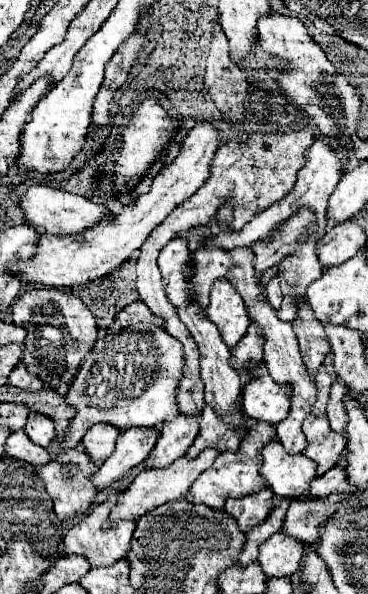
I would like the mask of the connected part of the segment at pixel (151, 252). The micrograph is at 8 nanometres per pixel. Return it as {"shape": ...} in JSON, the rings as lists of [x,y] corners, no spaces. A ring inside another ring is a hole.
{"shape":[[[297,127],[295,131],[287,131],[287,133],[251,133],[249,141],[243,141],[243,143],[229,141],[221,145],[211,163],[209,179],[187,201],[177,205],[177,209],[171,211],[155,231],[151,231],[151,235],[145,239],[145,243],[139,249],[137,293],[141,301],[149,307],[149,311],[165,321],[165,331],[171,333],[177,341],[181,341],[185,349],[183,379],[179,379],[179,389],[177,389],[177,407],[185,415],[197,415],[205,407],[203,381],[199,375],[199,349],[195,349],[195,341],[189,335],[189,329],[179,321],[175,307],[165,297],[161,275],[157,269],[157,255],[167,245],[167,241],[171,241],[171,237],[177,237],[179,233],[185,233],[191,227],[199,227],[215,221],[215,211],[219,211],[219,205],[227,201],[227,197],[231,197],[231,207],[233,207],[231,231],[235,231],[235,227],[243,227],[245,223],[251,221],[253,215],[281,201],[293,189],[297,171],[303,167],[303,159],[311,143],[313,143],[313,131],[309,131],[307,127]],[[247,159],[253,159],[251,173],[249,173]]]}

